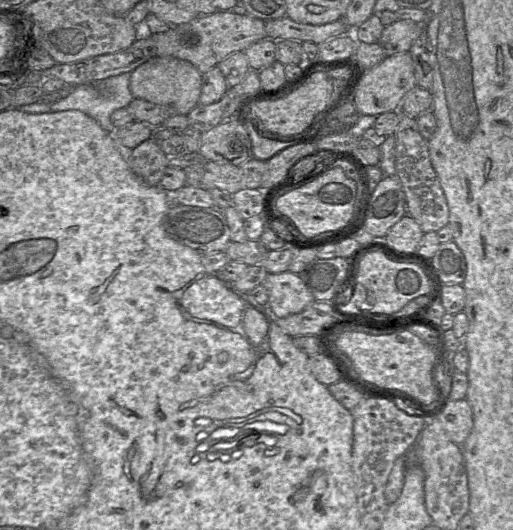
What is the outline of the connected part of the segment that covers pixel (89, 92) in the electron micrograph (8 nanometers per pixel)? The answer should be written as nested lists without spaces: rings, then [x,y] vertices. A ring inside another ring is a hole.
[[[123,73],[103,80],[98,80],[97,84],[96,82],[91,82],[75,86],[73,91],[67,97],[53,103],[52,105],[35,103],[24,105],[18,109],[32,114],[79,110],[93,118],[103,130],[115,134],[115,130],[119,128],[114,127],[111,123],[111,114],[115,110],[128,107],[134,99],[129,88],[130,74],[131,73]]]

